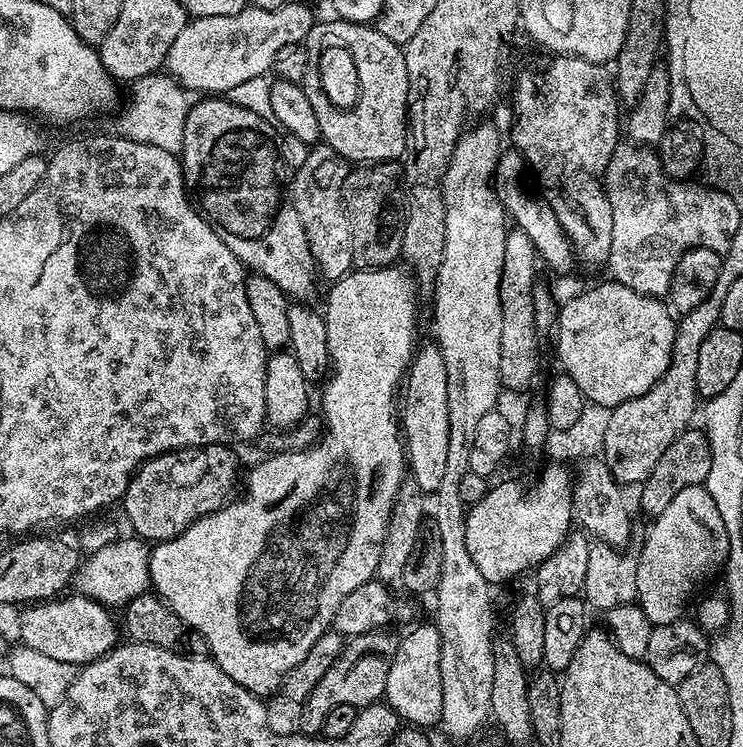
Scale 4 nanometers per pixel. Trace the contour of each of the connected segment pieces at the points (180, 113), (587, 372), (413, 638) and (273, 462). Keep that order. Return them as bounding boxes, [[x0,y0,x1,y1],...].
[[119,74,194,153],[554,278,677,410],[384,623,442,730],[148,266,418,698]]

